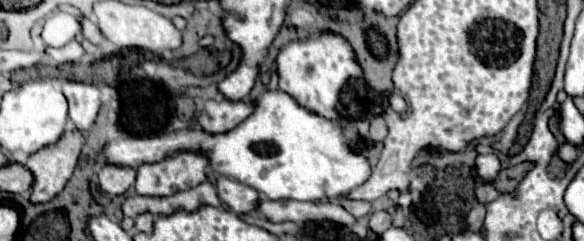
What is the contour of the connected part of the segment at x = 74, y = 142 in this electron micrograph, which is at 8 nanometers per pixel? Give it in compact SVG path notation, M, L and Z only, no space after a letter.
M78 129L66 131L56 143L28 155L24 161L32 169L36 181L32 191L32 201L44 203L54 199L70 179L78 155L84 145L84 133Z

